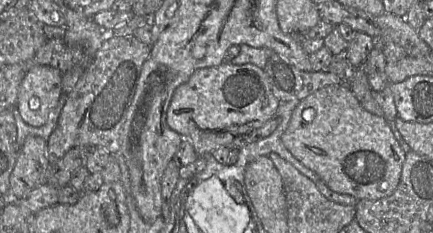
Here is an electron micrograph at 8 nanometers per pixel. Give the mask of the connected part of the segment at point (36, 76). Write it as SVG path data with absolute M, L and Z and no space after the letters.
M35 65L27 72L16 103L25 123L41 127L48 121L62 95L62 75L60 70L47 65Z

